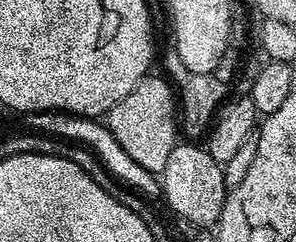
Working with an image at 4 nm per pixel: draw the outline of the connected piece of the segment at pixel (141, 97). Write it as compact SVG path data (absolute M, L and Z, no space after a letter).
M146 76L107 113L107 125L116 142L143 169L154 174L165 171L167 158L171 158L171 150L179 142L179 100L174 85L161 76Z

